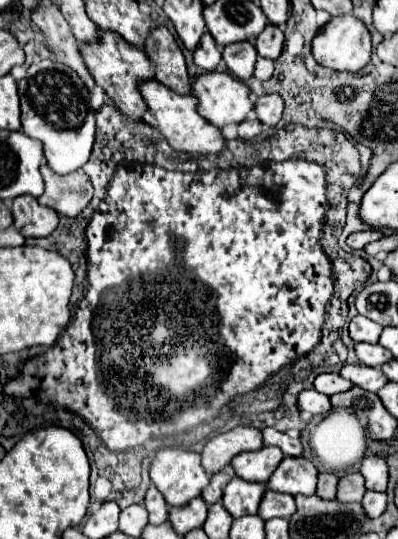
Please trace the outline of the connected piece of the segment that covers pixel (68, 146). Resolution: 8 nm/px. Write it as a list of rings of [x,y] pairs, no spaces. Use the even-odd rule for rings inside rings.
[[[36,59],[26,77],[18,81],[22,107],[22,131],[44,143],[44,157],[52,171],[64,175],[80,169],[92,153],[96,117],[84,81],[66,65],[52,59]]]

